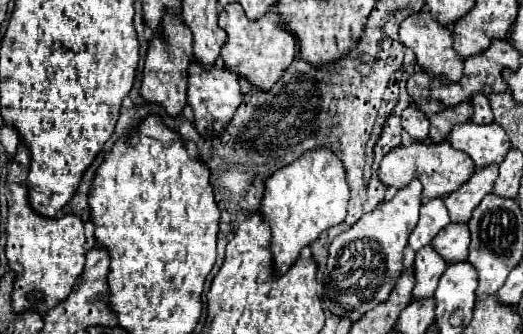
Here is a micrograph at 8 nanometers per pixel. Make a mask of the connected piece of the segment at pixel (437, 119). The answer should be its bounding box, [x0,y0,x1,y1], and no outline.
[429,102,473,144]

